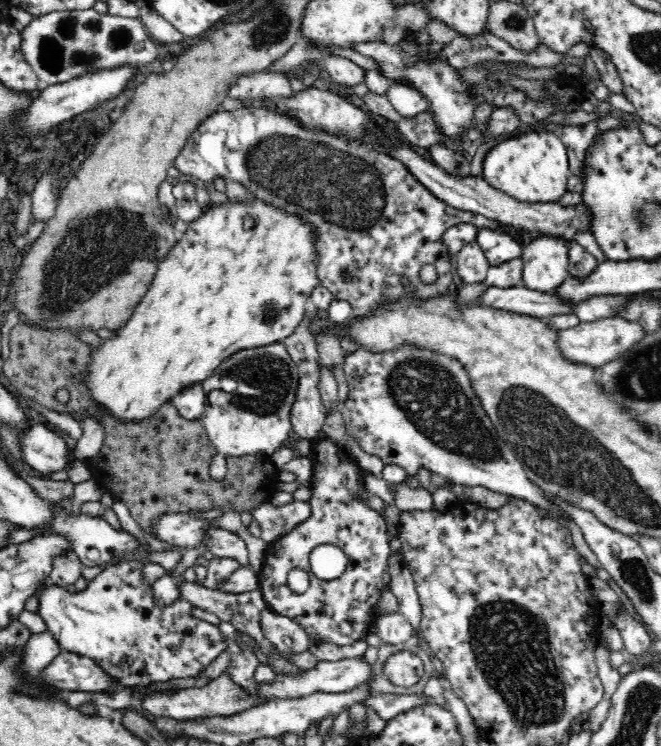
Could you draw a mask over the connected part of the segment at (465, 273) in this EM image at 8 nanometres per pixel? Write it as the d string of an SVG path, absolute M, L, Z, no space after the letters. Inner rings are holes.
M478 241L465 244L456 254L457 277L461 285L484 283L490 264Z

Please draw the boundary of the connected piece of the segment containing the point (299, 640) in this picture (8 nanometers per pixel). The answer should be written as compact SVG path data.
M266 608L260 616L260 625L266 637L283 653L300 654L308 651L311 644L310 635L300 623Z

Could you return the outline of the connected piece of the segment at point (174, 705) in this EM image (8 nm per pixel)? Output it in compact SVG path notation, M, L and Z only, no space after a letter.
M226 669L220 676L202 687L152 694L137 704L148 710L151 716L168 716L176 720L196 720L196 718L212 718L214 716L236 716L244 710L264 704L264 699L250 695L242 685L232 679L232 675Z

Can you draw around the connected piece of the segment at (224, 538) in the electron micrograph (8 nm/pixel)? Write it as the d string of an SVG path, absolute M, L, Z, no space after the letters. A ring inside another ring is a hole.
M221 529L211 531L209 537L206 538L206 542L204 542L204 546L208 547L208 556L229 558L235 560L239 566L252 569L248 560L246 542L234 532Z

